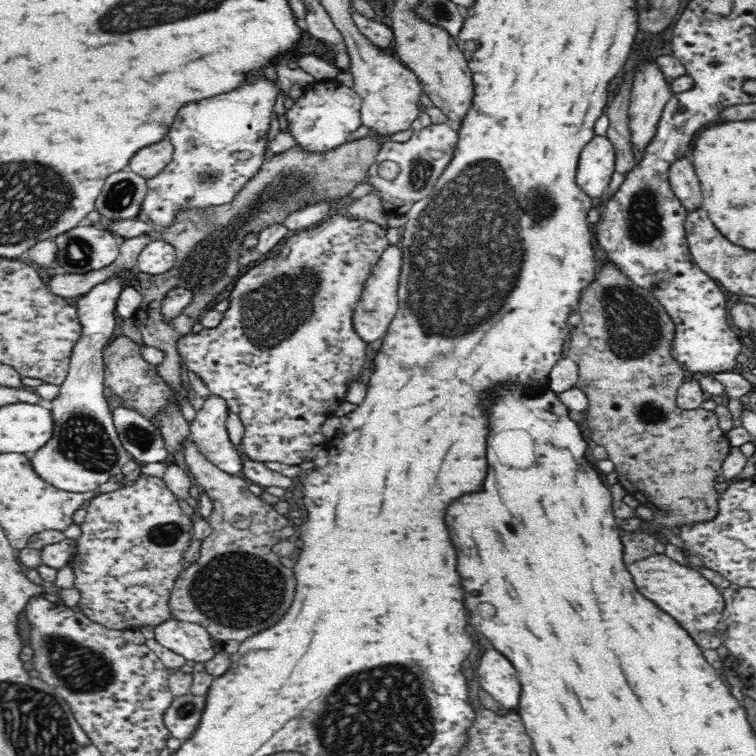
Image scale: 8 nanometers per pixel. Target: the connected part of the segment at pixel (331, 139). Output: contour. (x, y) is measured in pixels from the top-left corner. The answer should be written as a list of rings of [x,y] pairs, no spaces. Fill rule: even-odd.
[[[320,80],[308,84],[301,97],[285,112],[287,131],[294,136],[296,144],[314,153],[328,152],[348,142],[350,132],[361,125],[361,98],[353,88],[341,85],[336,80]]]

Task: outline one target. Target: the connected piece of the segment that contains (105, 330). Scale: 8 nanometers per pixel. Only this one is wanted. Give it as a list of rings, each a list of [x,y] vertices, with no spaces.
[[[130,270],[116,272],[114,278],[96,284],[76,305],[82,332],[74,345],[68,376],[59,386],[59,394],[51,400],[54,434],[44,448],[33,452],[32,466],[48,484],[64,492],[86,493],[113,480],[132,459],[124,448],[112,420],[112,400],[105,386],[103,348],[110,342],[116,326],[116,300],[128,286]]]

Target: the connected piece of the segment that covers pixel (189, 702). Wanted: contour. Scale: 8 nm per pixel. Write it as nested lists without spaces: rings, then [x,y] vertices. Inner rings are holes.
[[[186,694],[175,698],[162,715],[163,723],[172,737],[185,741],[196,732],[205,708],[205,697]]]

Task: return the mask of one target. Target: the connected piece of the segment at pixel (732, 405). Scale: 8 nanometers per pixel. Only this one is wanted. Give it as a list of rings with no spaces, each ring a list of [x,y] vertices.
[[[726,371],[719,373],[710,373],[710,376],[714,377],[718,382],[724,385],[724,401],[728,405],[728,409],[734,416],[734,427],[742,427],[742,403],[740,402],[740,396],[748,394],[754,385],[745,377],[742,377],[741,372]]]

